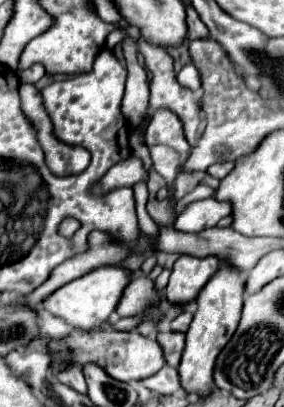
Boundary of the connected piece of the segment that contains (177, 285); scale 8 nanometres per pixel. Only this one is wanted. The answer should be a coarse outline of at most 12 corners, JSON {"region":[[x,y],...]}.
{"region":[[188,254],[172,266],[166,300],[192,302],[216,270],[216,256]]}

